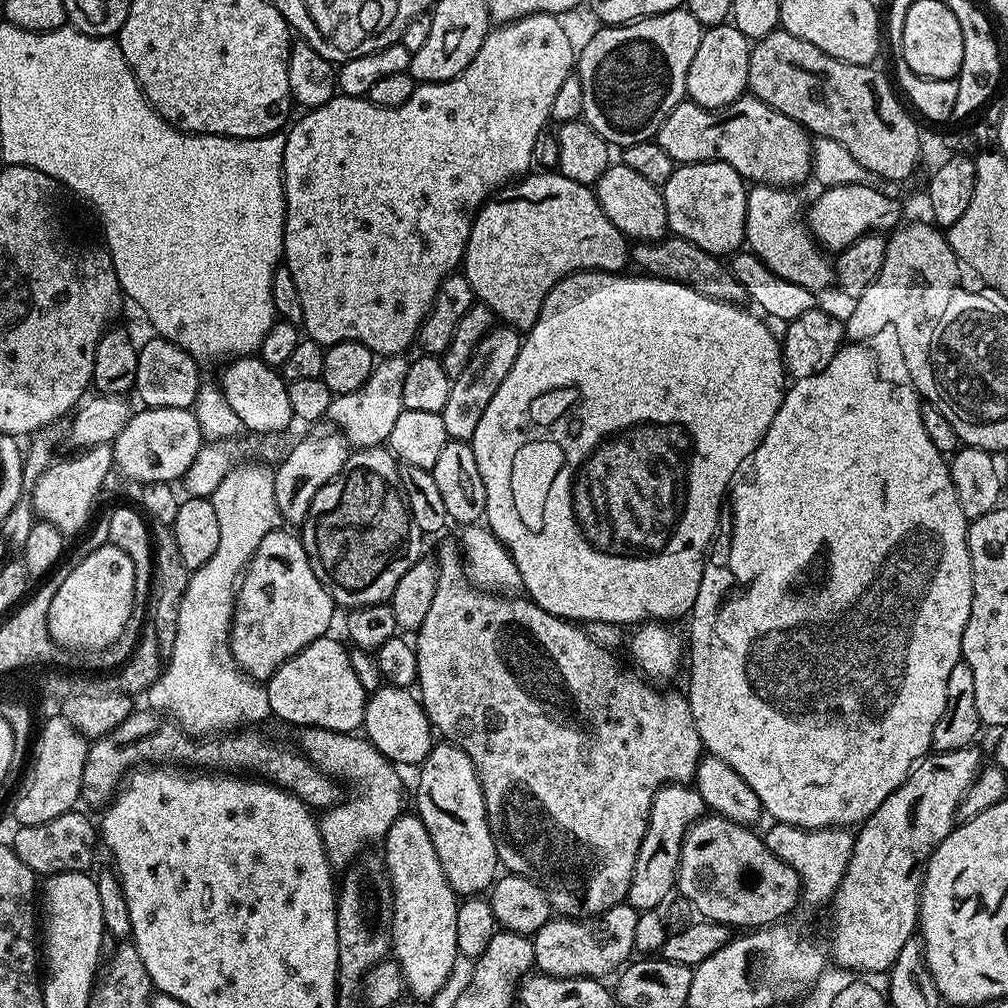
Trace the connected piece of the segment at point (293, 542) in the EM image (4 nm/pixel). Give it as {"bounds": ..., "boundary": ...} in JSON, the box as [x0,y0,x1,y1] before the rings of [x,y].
{"bounds":[232,530,338,682],"boundary":[[[277,530],[262,538],[240,578],[232,613],[232,657],[252,679],[261,682],[267,682],[310,642],[329,635],[332,615],[338,611],[336,601],[310,566],[303,539],[292,532]]]}

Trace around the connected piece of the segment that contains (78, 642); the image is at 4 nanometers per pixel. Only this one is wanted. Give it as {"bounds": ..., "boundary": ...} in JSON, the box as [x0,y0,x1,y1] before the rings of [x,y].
{"bounds":[48,543,134,648],"boundary":[[[101,543],[101,548],[88,552],[61,579],[50,602],[48,633],[57,645],[68,648],[109,647],[120,639],[130,618],[134,602],[134,562],[116,544]]]}

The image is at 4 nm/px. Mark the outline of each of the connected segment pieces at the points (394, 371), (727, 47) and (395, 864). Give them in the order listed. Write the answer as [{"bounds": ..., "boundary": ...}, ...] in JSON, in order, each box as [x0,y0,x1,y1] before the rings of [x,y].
[{"bounds":[327,355,410,449],"boundary":[[[407,355],[385,356],[373,367],[370,378],[358,390],[341,396],[333,395],[327,419],[340,429],[353,449],[379,448],[390,438],[394,421],[404,412],[402,385],[410,360]]]},{"bounds":[686,22,750,108],"boundary":[[[730,22],[705,27],[700,34],[698,51],[686,70],[686,96],[703,108],[725,108],[748,92],[750,74],[750,41]]]},{"bounds":[382,814,458,1002],"boundary":[[[401,814],[384,835],[382,847],[384,864],[392,880],[391,951],[402,970],[407,991],[421,1002],[430,1002],[449,978],[458,957],[458,897],[450,882],[446,882],[438,850],[434,850],[434,842],[430,842],[430,834],[419,816]]]}]

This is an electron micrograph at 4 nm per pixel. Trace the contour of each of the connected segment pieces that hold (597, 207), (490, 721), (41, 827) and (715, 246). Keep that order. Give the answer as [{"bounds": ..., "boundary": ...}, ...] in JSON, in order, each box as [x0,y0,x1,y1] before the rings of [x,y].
[{"bounds":[462,171,630,330],"boundary":[[[559,171],[552,172],[536,172],[525,175],[523,178],[503,187],[499,192],[492,193],[476,212],[476,217],[472,219],[472,229],[470,230],[470,238],[468,245],[464,251],[462,261],[462,274],[470,282],[472,287],[472,295],[479,303],[490,306],[497,318],[499,318],[507,327],[517,330],[530,330],[534,326],[534,322],[538,318],[538,314],[542,310],[542,302],[546,298],[546,294],[550,294],[550,290],[554,290],[554,286],[566,276],[571,276],[574,272],[615,272],[617,274],[625,271],[624,267],[630,264],[630,244],[624,233],[617,230],[614,222],[610,222],[610,218],[606,218],[606,214],[602,210],[602,206],[598,202],[595,191],[589,185],[579,184],[570,178],[560,175]]]},{"bounds":[414,543,702,918],"boundary":[[[455,543],[444,544],[440,548],[440,553],[434,556],[434,563],[436,565],[436,573],[438,574],[438,590],[434,592],[434,603],[430,605],[430,610],[426,614],[426,622],[422,622],[422,626],[418,629],[414,636],[414,647],[417,656],[417,674],[418,681],[418,699],[424,705],[424,712],[428,715],[428,722],[432,725],[437,733],[440,732],[445,741],[449,744],[457,744],[462,751],[470,758],[470,762],[474,762],[476,773],[480,779],[482,786],[482,794],[486,802],[486,814],[488,815],[488,825],[492,831],[494,838],[494,846],[496,847],[496,858],[501,865],[504,864],[509,873],[514,876],[525,876],[527,880],[534,880],[539,882],[544,893],[548,896],[548,901],[552,903],[553,913],[559,914],[564,918],[587,918],[590,916],[601,916],[606,910],[610,910],[615,904],[625,903],[628,891],[630,890],[630,882],[634,874],[634,866],[638,858],[638,850],[642,846],[642,838],[646,834],[646,826],[650,818],[650,810],[654,798],[658,794],[660,788],[666,784],[688,784],[695,781],[696,771],[700,765],[700,758],[702,755],[702,745],[700,743],[700,735],[696,729],[696,719],[688,705],[687,695],[676,692],[659,692],[655,683],[649,682],[639,671],[627,668],[626,665],[620,664],[620,660],[608,648],[603,648],[596,640],[591,640],[586,633],[583,632],[583,627],[577,626],[571,620],[564,620],[561,616],[550,614],[546,610],[542,610],[533,600],[521,598],[521,600],[508,600],[507,595],[493,594],[491,591],[477,588],[472,583],[471,579],[466,575],[466,565],[461,549]]]},{"bounds":[10,810,98,878],"boundary":[[[73,810],[66,814],[58,814],[58,818],[50,818],[50,822],[41,824],[22,824],[10,839],[10,846],[26,866],[36,873],[37,877],[47,878],[63,872],[88,872],[96,860],[96,844],[98,848],[98,828],[80,813]]]},{"bounds":[662,160,748,258],"boundary":[[[717,160],[681,164],[662,185],[662,191],[671,235],[686,238],[694,242],[694,246],[702,246],[702,250],[721,258],[741,251],[745,243],[748,188],[734,166]]]}]

